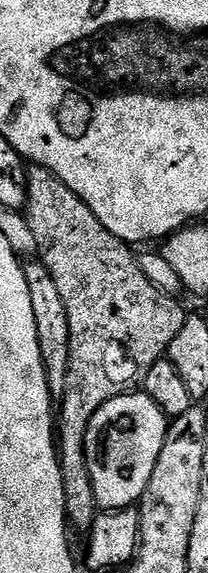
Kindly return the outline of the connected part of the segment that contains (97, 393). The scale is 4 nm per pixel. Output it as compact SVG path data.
M32 166L28 170L26 217L30 232L34 232L39 261L43 262L50 276L54 276L54 284L66 304L66 316L70 316L70 368L66 372L64 394L58 400L58 453L68 525L73 531L88 532L92 529L98 507L86 468L86 428L102 403L139 387L146 372L150 372L158 359L167 355L170 340L174 340L182 329L186 311L176 303L173 295L163 294L154 288L154 284L150 284L150 280L146 280L139 257L135 253L132 255L133 247L106 229L102 220L98 220L98 216L86 208L77 194L70 192L62 180L41 166Z

